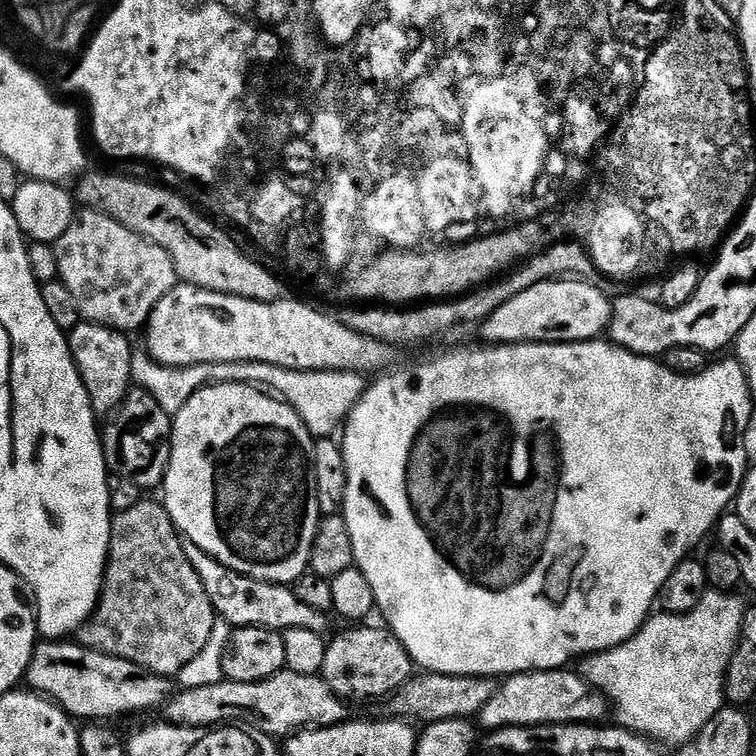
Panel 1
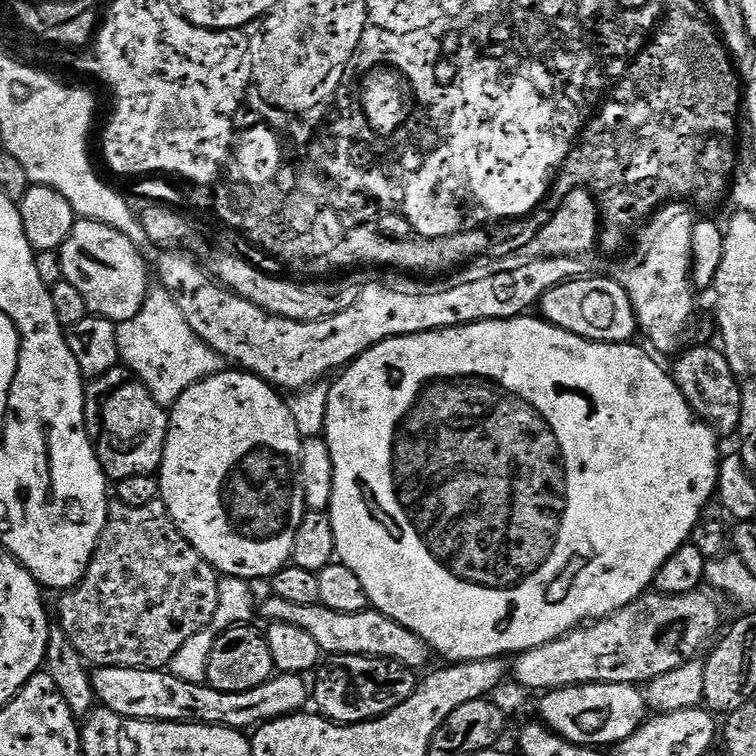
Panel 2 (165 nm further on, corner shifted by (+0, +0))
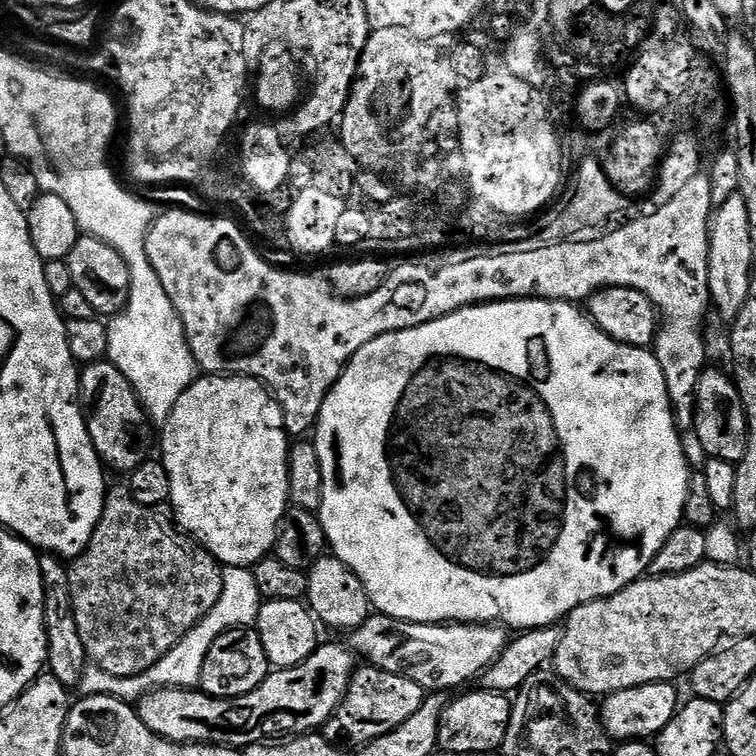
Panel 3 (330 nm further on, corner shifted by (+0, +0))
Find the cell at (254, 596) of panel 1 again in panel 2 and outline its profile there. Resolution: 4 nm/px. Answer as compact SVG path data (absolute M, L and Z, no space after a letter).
M274 595L267 597L268 601L261 603L259 615L265 616L265 621L277 624L286 622L290 626L302 626L306 634L311 634L314 642L318 642L321 653L328 656L377 656L383 660L396 660L410 669L427 669L430 649L426 641L416 632L411 632L406 626L394 622L388 616L383 616L375 610L365 610L354 614L342 614L338 610L330 610L322 603L314 606L298 606L294 602L286 602L286 598Z

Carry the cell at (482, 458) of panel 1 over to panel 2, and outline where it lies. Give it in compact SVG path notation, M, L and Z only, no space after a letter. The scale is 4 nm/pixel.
M525 314L525 315L522 315L522 316L515 316L515 317L514 317L514 318L510 318L510 319L509 319L509 320L483 320L483 321L482 321L482 322L478 322L478 323L477 323L477 324L463 324L463 325L462 325L462 326L461 326L461 328L443 328L443 329L442 329L442 330L441 330L441 332L423 332L423 333L422 333L422 334L414 334L414 335L413 335L413 336L399 336L399 337L398 337L398 338L390 338L390 339L389 339L389 340L383 340L383 341L382 341L382 343L380 343L380 344L376 344L376 345L374 345L374 347L372 347L372 348L371 348L371 349L370 349L370 350L366 350L366 351L365 351L365 352L364 352L364 353L363 353L363 354L362 354L362 355L360 355L360 356L357 356L357 357L356 357L356 359L355 359L355 360L353 360L353 361L352 361L352 363L351 363L351 364L349 364L349 365L348 365L348 367L347 367L347 368L345 368L345 369L343 369L343 371L341 371L341 372L340 372L340 373L339 373L339 376L338 376L338 379L340 379L340 381L338 381L338 382L337 382L337 384L336 384L336 385L335 385L335 384L334 384L334 383L333 383L333 384L332 384L332 385L331 385L331 387L329 387L329 389L328 389L328 405L327 405L327 406L326 406L326 426L325 426L325 427L324 427L324 435L323 435L323 437L324 437L324 439L325 439L325 440L327 440L327 442L328 442L328 445L329 445L329 446L330 446L330 458L334 458L334 494L333 494L333 495L332 495L332 507L331 507L331 509L330 509L330 515L331 515L331 518L332 518L332 525L333 525L333 526L334 526L334 538L335 538L335 539L336 539L336 556L337 556L337 557L338 557L338 560L339 560L339 563L342 563L342 564L344 564L344 565L346 565L346 566L347 566L347 567L348 567L348 568L349 568L349 569L350 569L350 570L354 570L354 574L358 574L358 582L362 582L362 586L363 586L363 587L364 587L364 589L365 589L365 590L366 590L366 594L367 594L367 595L368 595L368 603L369 603L369 605L371 605L371 607L372 607L372 608L373 608L373 609L375 609L375 611L378 611L378 612L380 612L380 613L381 613L381 614L383 614L383 616L388 616L388 617L389 617L389 618L390 618L390 619L392 619L392 620L393 620L393 621L394 621L394 622L398 622L398 623L399 623L399 624L401 624L401 625L402 625L402 626L406 626L406 627L407 627L407 628L408 628L408 629L410 629L410 630L411 630L411 632L416 632L416 633L417 633L417 634L419 634L419 635L420 635L420 636L421 636L421 638L423 638L423 639L424 639L424 641L426 641L426 643L427 643L427 644L428 644L428 647L429 647L429 649L431 649L431 651L432 651L432 652L433 652L433 653L436 653L436 652L441 652L441 654L442 654L442 655L444 655L444 656L445 656L445 658L446 658L446 659L445 659L445 661L448 661L448 662L463 662L463 661L466 661L466 660L485 660L485 659L486 659L486 658L494 658L494 657L495 657L495 656L499 656L499 657L501 657L501 658L508 658L508 657L511 657L511 656L512 656L512 655L513 655L513 654L519 654L519 653L521 653L521 652L525 652L525 651L526 651L526 650L530 650L530 649L531 649L531 648L533 648L533 647L534 647L534 646L542 646L542 645L543 645L543 644L545 644L545 643L546 643L546 642L550 642L550 641L551 641L551 640L557 640L557 638L558 638L558 637L560 637L560 636L564 636L564 635L565 635L565 634L567 634L567 632L570 632L570 631L572 631L572 629L573 629L573 628L579 628L579 627L581 627L581 625L583 625L583 624L584 624L584 623L585 623L585 622L591 622L591 621L594 621L594 620L600 620L600 619L602 619L602 618L603 618L603 617L604 617L604 616L609 616L609 615L610 615L610 614L614 614L614 613L615 613L615 612L617 612L617 611L618 611L618 610L622 610L622 609L623 609L623 608L624 608L624 607L626 607L626 606L627 606L627 604L633 604L633 602L634 602L634 601L636 601L636 599L637 599L637 598L638 598L638 597L640 597L640 596L642 596L642 595L645 595L645 593L647 593L647 592L648 592L648 591L649 591L649 589L651 589L651 588L652 588L652 587L653 587L653 584L654 584L654 581L655 581L655 579L656 579L656 575L657 575L657 574L658 574L658 570L662 570L662 562L666 562L666 558L670 558L670 554L674 554L674 550L678 550L678 549L679 549L679 548L680 548L680 547L681 547L681 546L682 546L682 545L684 545L684 544L687 544L687 543L689 543L689 540L690 540L690 537L691 537L691 535L692 535L692 531L693 531L693 530L694 530L694 526L695 526L695 525L696 525L696 523L697 523L697 522L698 522L698 518L699 518L699 517L700 517L700 516L701 516L701 515L702 515L702 514L703 514L703 513L704 513L704 511L705 511L705 510L706 510L706 509L707 509L707 508L708 508L708 507L709 507L709 504L708 504L708 499L710 499L710 498L711 498L711 499L713 499L713 496L714 496L714 493L715 493L715 490L716 490L716 482L715 482L715 480L716 480L716 479L717 479L717 478L718 478L718 474L719 474L719 473L720 473L720 462L721 462L721 459L722 459L722 451L721 451L721 452L720 452L720 448L719 448L719 446L718 446L718 445L716 445L716 440L717 440L717 441L718 441L718 436L717 436L717 433L715 433L715 432L713 432L713 430L712 430L712 428L711 428L711 426L709 426L709 424L706 424L706 423L703 423L703 422L691 422L691 423L692 423L692 424L672 424L672 408L681 408L681 409L682 409L682 410L684 410L684 409L687 409L687 408L688 408L688 403L687 403L687 402L686 402L686 398L685 398L685 397L684 397L684 395L682 395L682 394L681 394L681 393L680 393L680 391L679 391L679 390L678 390L678 386L677 386L677 385L676 385L676 383L674 383L674 382L673 382L673 381L672 381L672 377L671 377L671 375L670 375L670 372L669 372L669 369L668 369L668 368L667 368L667 367L665 367L665 368L663 368L663 366L662 366L662 365L660 365L660 364L659 364L659 362L658 362L658 361L656 361L656 360L651 360L651 358L650 358L650 357L648 357L648 356L647 356L647 354L646 354L646 353L644 353L644 352L643 352L643 350L642 350L642 349L640 349L640 348L635 348L635 346L634 346L634 345L635 345L635 343L632 343L632 342L629 342L629 343L626 343L626 344L599 344L599 343L598 343L598 342L594 342L594 341L593 341L593 340L584 340L584 339L583 339L583 338L581 338L581 337L580 337L580 336L575 336L575 335L574 335L574 334L570 334L570 333L569 333L569 332L567 332L567 331L566 331L566 330L562 330L562 329L561 329L561 328L559 328L559 327L558 327L558 326L554 326L554 325L553 325L553 324L550 324L550 323L548 323L548 321L547 321L547 320L545 320L545 319L543 319L543 318L541 318L541 317L540 317L540 316L539 316L539 315L536 315L536 314Z

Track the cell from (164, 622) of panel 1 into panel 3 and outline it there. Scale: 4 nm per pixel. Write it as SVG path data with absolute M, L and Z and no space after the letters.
M120 486L120 488L109 487L105 491L102 518L98 522L90 542L84 547L84 551L71 561L68 577L70 578L70 598L74 606L74 622L78 622L78 638L82 638L82 646L86 650L89 661L106 674L118 678L130 678L142 675L146 670L150 670L150 666L154 666L154 662L158 662L166 654L170 654L170 650L174 650L174 646L178 646L178 642L182 642L185 634L194 630L196 623L206 614L210 614L210 610L214 610L214 602L218 602L218 597L222 595L224 568L220 561L214 559L199 542L181 531L173 513L167 507L142 506L138 502L134 502L127 487Z

